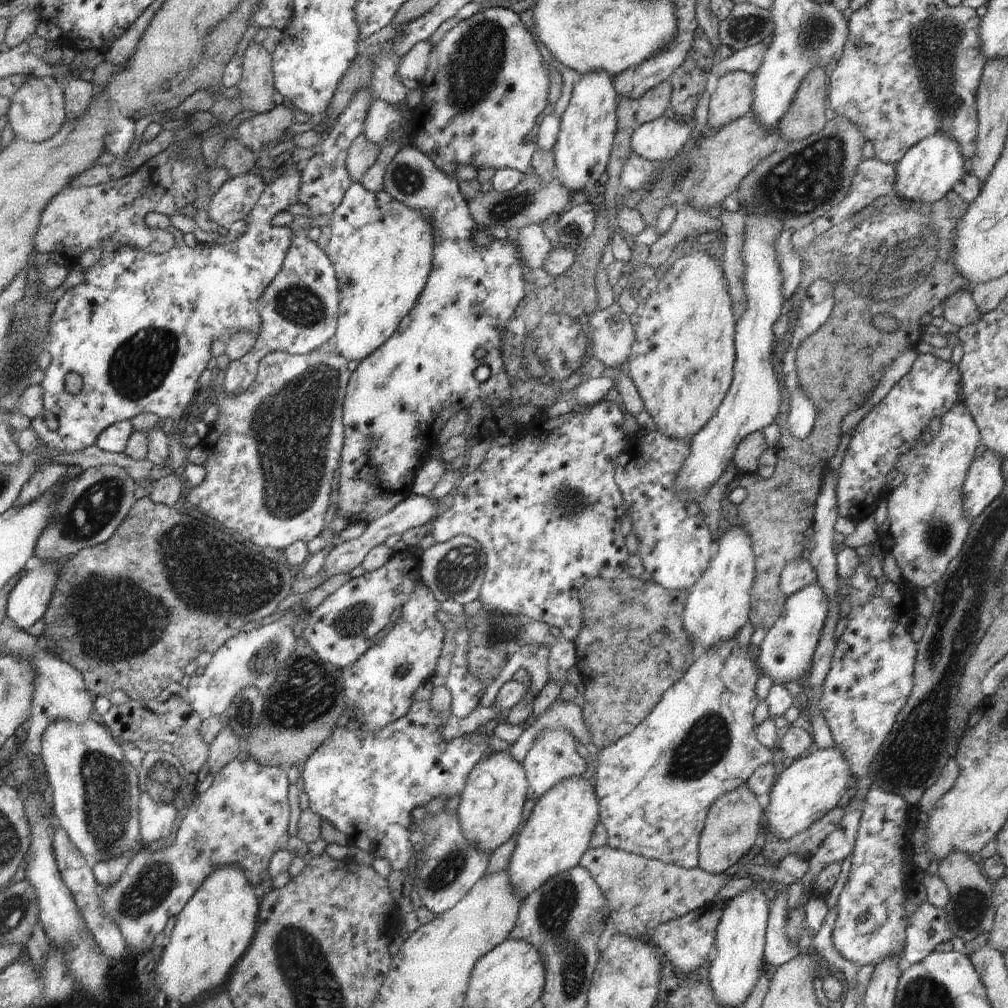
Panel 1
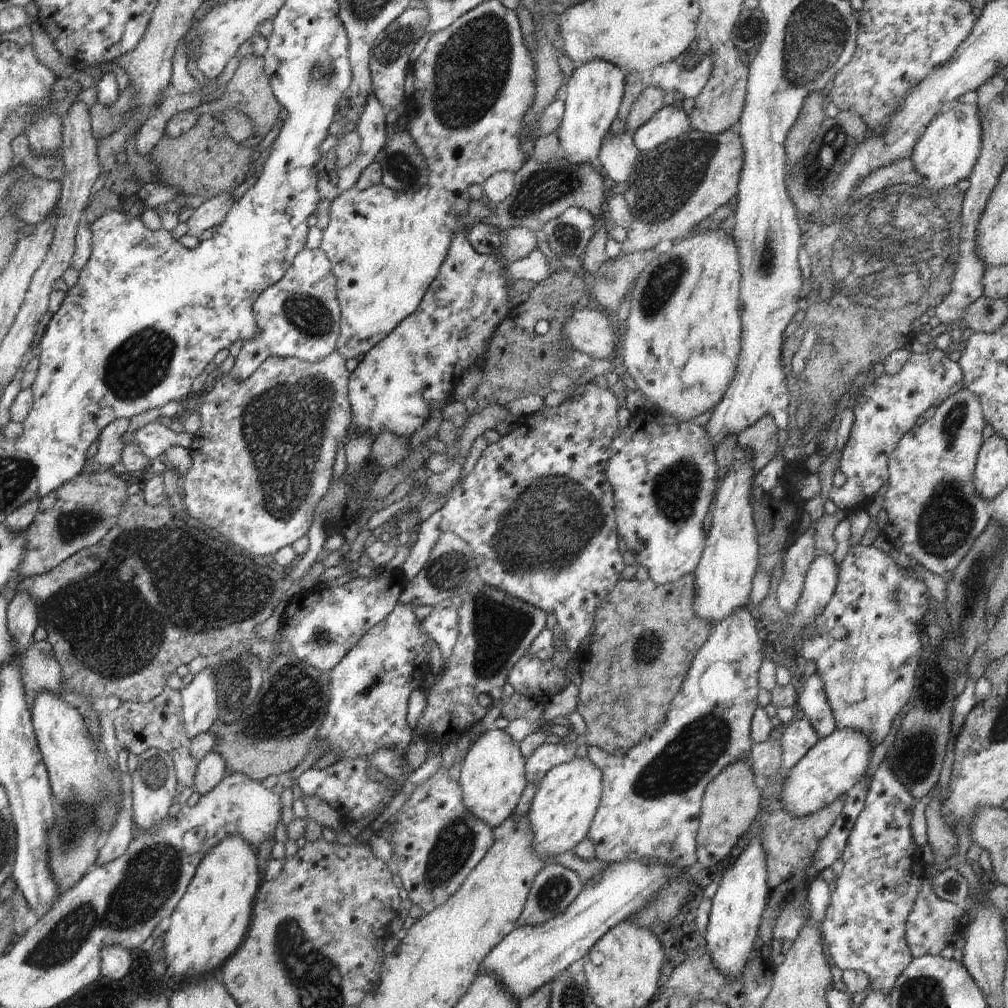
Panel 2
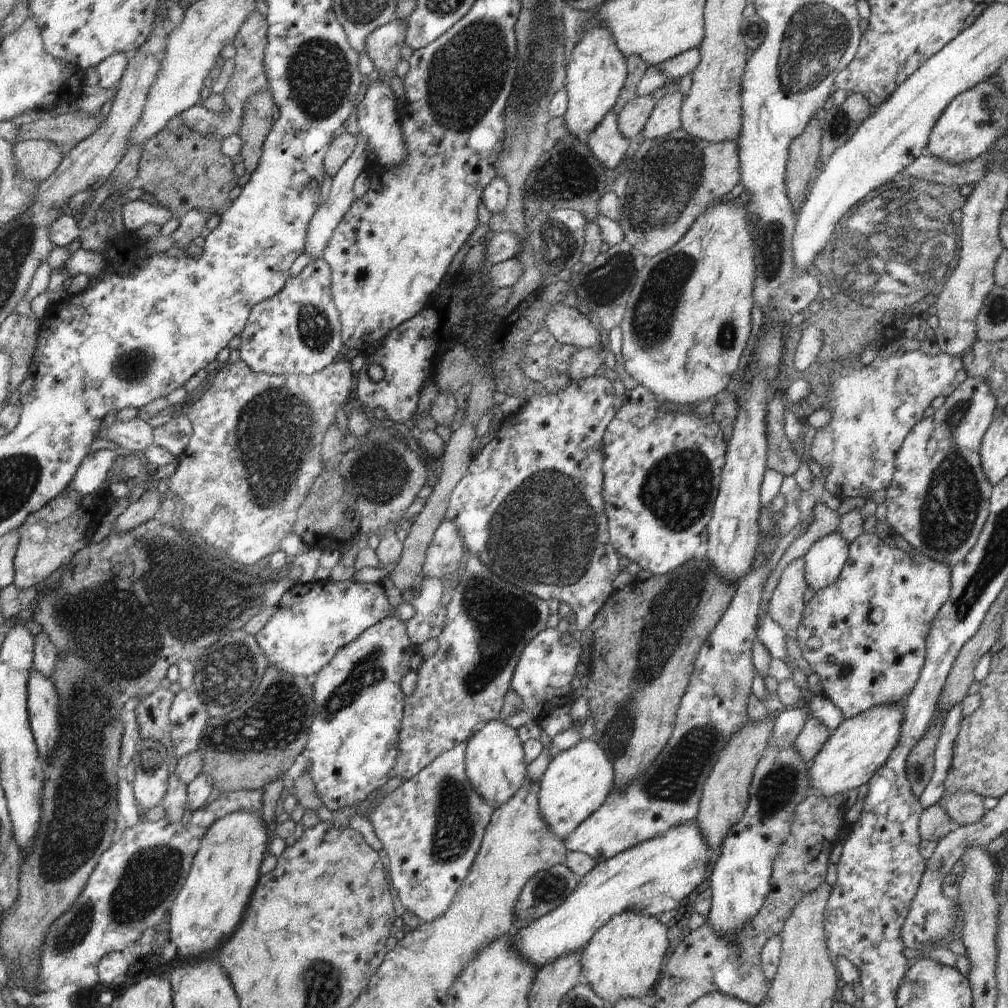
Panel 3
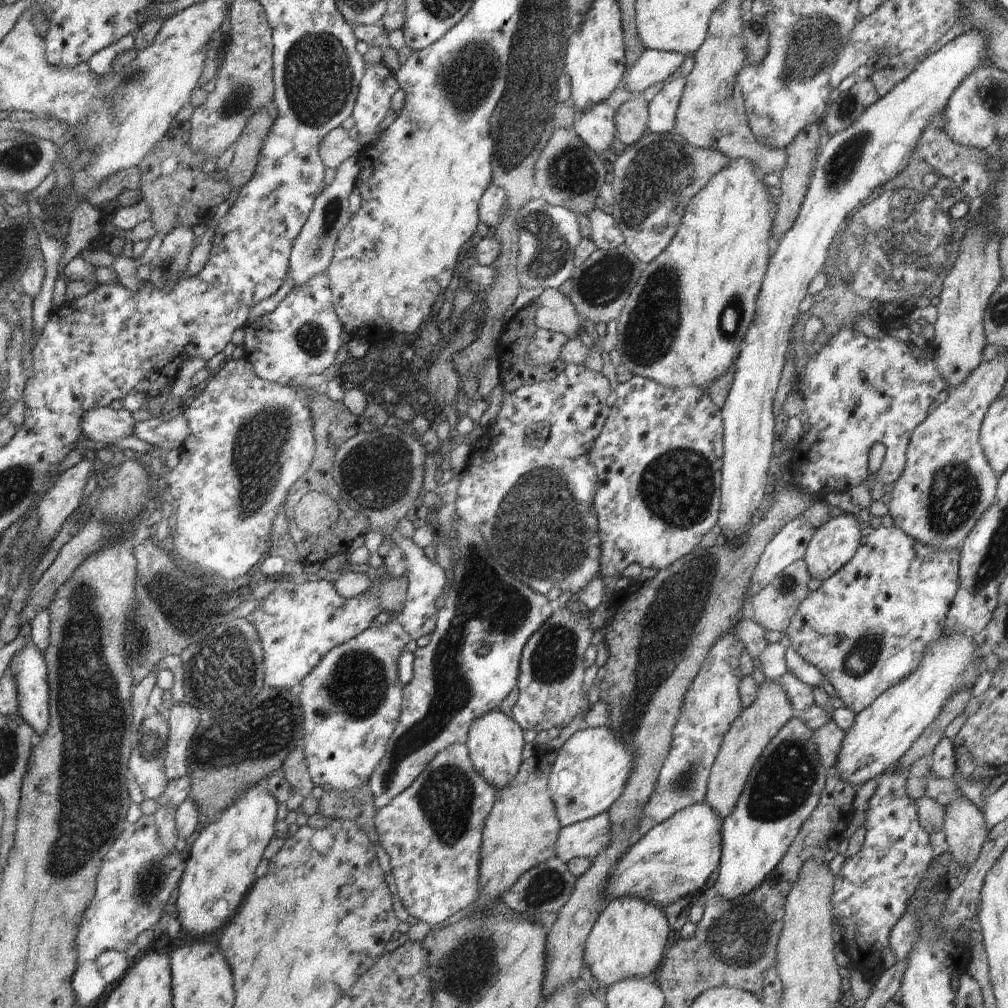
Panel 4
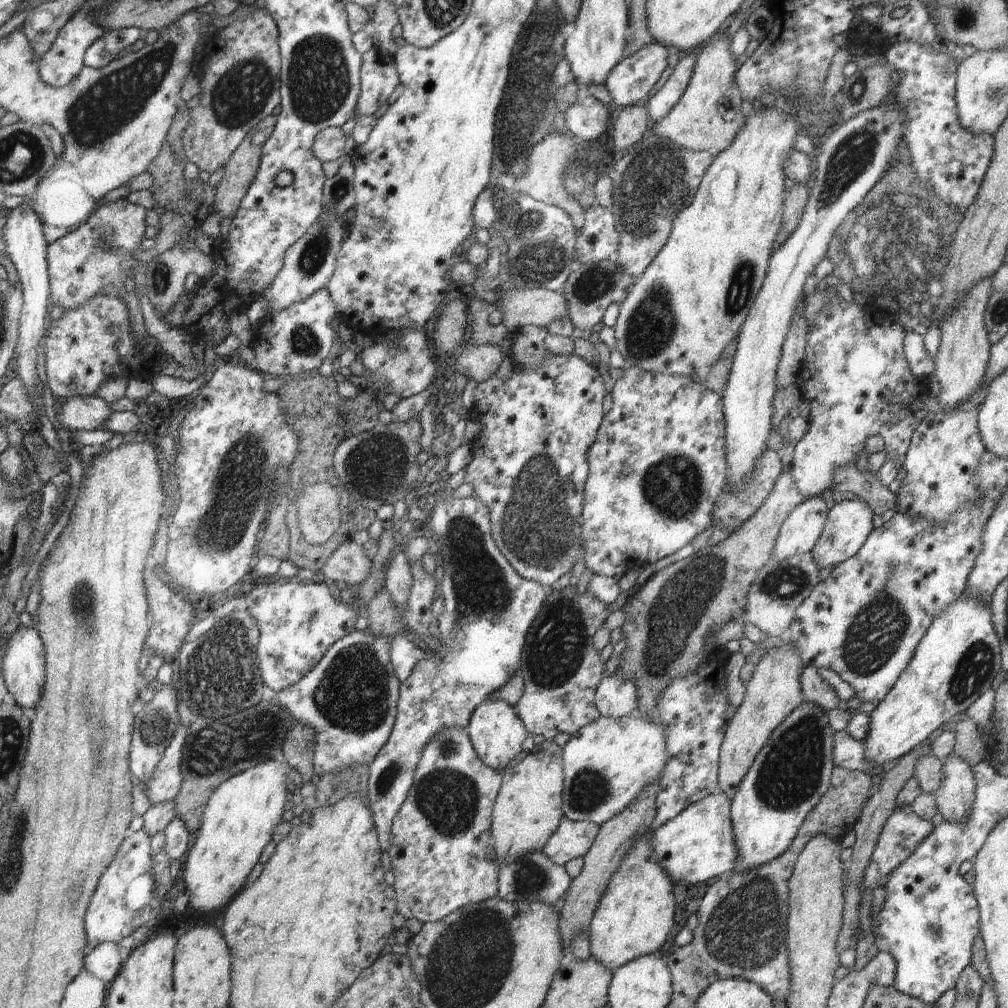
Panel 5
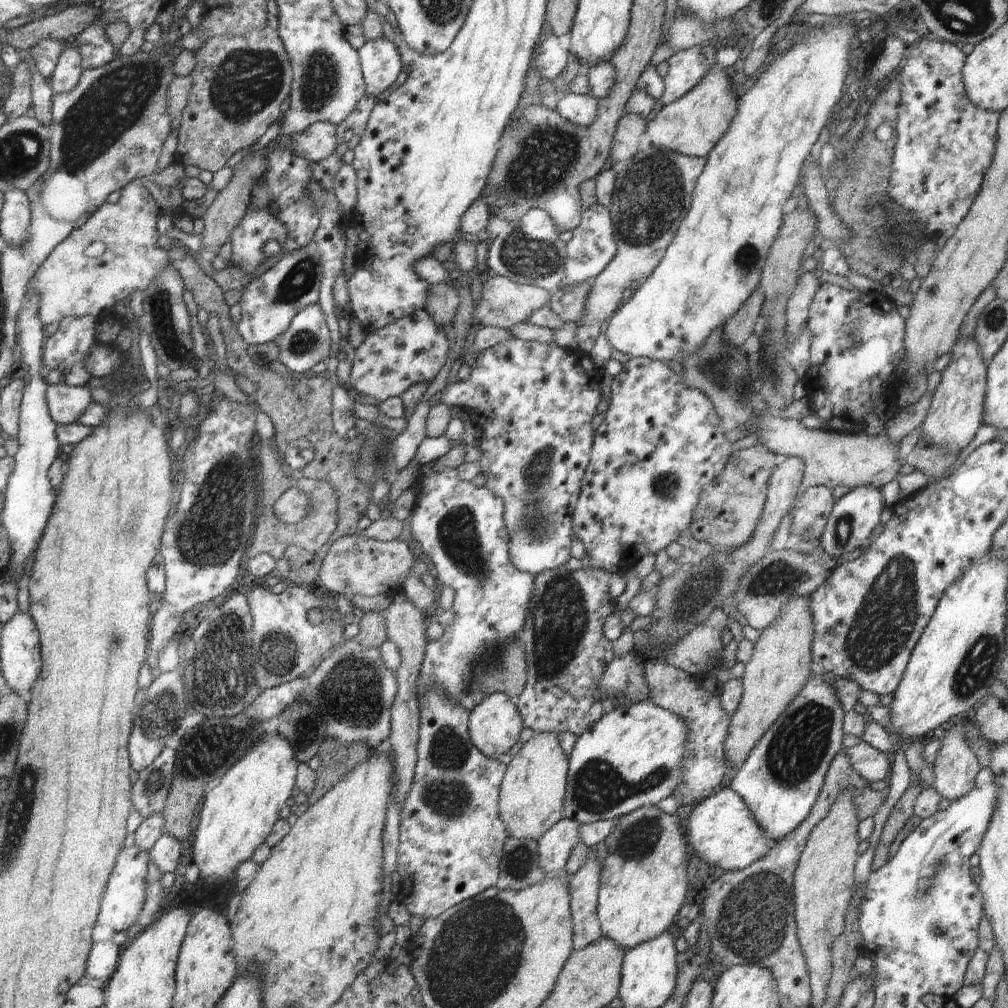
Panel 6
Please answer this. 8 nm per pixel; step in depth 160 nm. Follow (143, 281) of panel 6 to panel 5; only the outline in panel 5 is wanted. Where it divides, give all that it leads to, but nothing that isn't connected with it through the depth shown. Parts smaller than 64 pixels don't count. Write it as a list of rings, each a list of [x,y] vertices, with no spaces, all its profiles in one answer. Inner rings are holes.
[[[127,198],[100,205],[94,212],[91,212],[88,220],[84,221],[78,228],[50,243],[47,246],[49,287],[51,290],[50,304],[56,304],[67,311],[82,306],[86,300],[100,291],[108,296],[118,296],[118,286],[124,285],[126,276],[130,274],[134,276],[134,268],[137,262],[128,256],[128,252],[136,249],[144,238],[145,228],[147,227],[145,224],[146,211],[144,207],[130,203]]]

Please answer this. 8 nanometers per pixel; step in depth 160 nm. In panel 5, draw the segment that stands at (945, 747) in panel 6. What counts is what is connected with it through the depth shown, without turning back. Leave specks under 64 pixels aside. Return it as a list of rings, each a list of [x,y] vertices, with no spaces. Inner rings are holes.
[[[959,756],[942,759],[943,779],[933,794],[937,809],[946,821],[966,821],[975,801],[975,778],[972,767]]]

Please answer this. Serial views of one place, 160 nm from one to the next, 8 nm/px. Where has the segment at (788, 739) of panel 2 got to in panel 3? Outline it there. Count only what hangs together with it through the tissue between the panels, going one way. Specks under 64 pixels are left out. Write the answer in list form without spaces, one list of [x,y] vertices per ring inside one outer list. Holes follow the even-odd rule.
[[[808,717],[800,734],[795,738],[792,748],[808,764],[817,756],[818,751],[821,750],[822,745],[831,734],[832,731],[827,729],[817,718]]]

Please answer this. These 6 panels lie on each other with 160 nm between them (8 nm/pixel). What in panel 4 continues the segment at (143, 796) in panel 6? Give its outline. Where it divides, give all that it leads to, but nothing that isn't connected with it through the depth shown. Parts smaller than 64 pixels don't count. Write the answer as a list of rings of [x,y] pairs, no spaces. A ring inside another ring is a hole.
[[[186,701],[175,702],[166,712],[165,720],[169,726],[165,771],[170,779],[188,774],[188,750],[194,733],[200,724],[200,711]]]

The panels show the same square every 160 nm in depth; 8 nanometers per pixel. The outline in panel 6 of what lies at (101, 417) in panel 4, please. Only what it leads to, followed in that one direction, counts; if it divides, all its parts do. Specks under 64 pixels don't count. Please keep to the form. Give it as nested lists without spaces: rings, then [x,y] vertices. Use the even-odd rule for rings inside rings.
[[[64,383],[48,385],[45,397],[50,416],[57,425],[78,423],[93,401],[87,386],[75,387]]]

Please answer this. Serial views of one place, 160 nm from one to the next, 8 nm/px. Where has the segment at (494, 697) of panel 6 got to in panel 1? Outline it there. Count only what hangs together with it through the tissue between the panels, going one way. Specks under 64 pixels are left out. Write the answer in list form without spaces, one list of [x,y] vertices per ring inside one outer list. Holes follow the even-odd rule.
[[[508,751],[492,752],[468,775],[457,812],[462,832],[474,848],[491,855],[508,842],[523,822],[528,781],[524,767]]]

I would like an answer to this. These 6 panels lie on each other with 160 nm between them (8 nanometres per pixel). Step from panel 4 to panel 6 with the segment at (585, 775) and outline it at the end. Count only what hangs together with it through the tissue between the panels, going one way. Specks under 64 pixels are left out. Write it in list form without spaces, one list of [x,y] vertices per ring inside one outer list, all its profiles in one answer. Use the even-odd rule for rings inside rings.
[[[650,700],[604,711],[602,718],[576,739],[568,757],[563,818],[578,821],[581,825],[597,820],[621,818],[640,807],[656,805],[660,800],[668,798],[675,791],[678,779],[681,779],[686,737],[685,721],[673,712],[652,704]]]

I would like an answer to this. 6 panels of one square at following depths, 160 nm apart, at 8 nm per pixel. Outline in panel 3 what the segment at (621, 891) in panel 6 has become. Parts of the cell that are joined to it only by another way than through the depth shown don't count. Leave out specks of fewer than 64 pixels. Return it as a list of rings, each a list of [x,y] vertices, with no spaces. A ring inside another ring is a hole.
[[[636,911],[614,915],[582,950],[582,979],[603,1000],[616,1004],[620,999],[643,998],[651,995],[659,976],[662,960],[668,952],[667,928],[658,917],[642,916]]]

